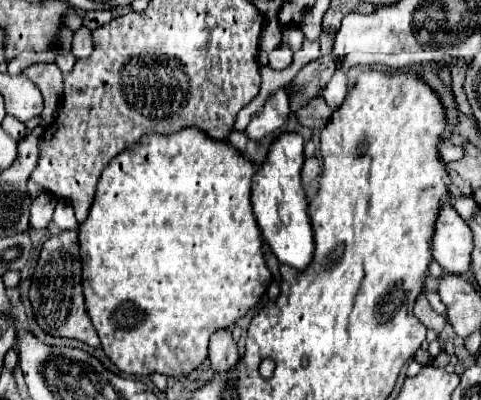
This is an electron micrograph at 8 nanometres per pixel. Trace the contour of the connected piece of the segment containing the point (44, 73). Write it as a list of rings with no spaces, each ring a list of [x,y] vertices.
[[[33,64],[21,72],[23,76],[29,76],[29,80],[41,90],[45,98],[45,110],[43,110],[43,124],[51,124],[51,120],[57,116],[57,106],[63,94],[63,78],[61,70],[55,64]]]

